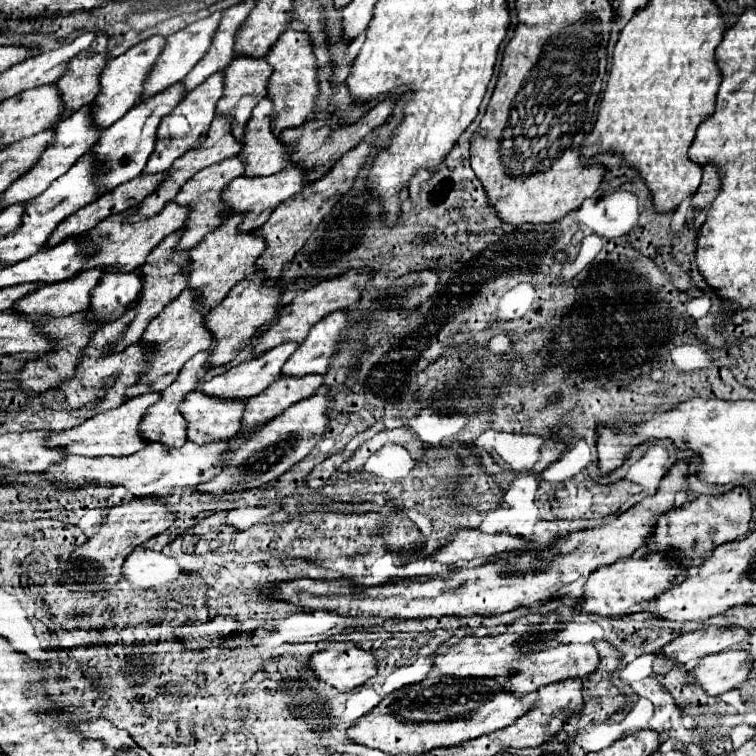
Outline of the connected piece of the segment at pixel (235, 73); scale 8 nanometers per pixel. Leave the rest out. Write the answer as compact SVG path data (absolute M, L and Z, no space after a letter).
M237 57L227 65L223 95L221 95L219 103L217 103L217 115L231 117L231 133L233 133L233 137L243 137L243 127L249 121L253 107L265 97L265 83L269 81L269 73L271 73L271 69L269 69L269 63L265 59Z

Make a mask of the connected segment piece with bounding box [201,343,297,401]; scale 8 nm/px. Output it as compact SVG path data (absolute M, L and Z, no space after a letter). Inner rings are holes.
M285 343L269 353L249 359L201 385L201 393L219 399L247 401L267 389L281 375L281 365L291 357L297 343Z

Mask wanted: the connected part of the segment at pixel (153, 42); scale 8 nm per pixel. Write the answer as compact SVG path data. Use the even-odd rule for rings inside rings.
M151 37L147 41L141 41L137 43L135 47L131 47L127 53L111 59L105 69L101 71L99 75L99 93L97 97L93 99L93 107L91 107L91 119L93 119L93 125L99 127L99 129L105 129L109 125L113 125L117 119L121 119L139 99L141 99L141 93L143 93L143 81L145 77L149 75L151 67L153 67L153 61L157 59L157 55L161 53L165 45L165 39L163 37Z

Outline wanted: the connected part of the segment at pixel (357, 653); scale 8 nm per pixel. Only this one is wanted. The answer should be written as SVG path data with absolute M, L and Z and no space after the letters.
M327 643L323 651L315 653L309 659L309 669L313 671L317 679L325 681L327 685L333 685L341 693L347 693L377 675L377 667L375 667L375 659L371 651L363 651L353 643Z

